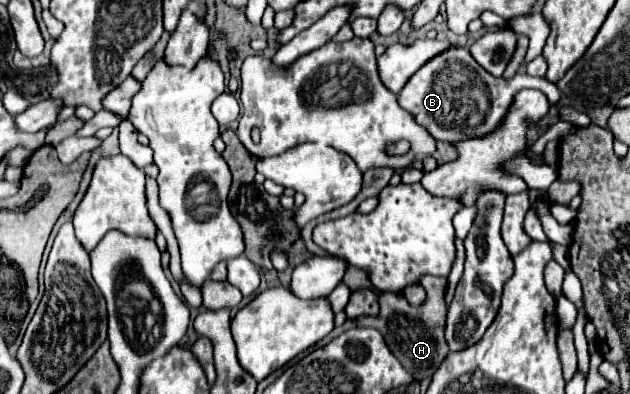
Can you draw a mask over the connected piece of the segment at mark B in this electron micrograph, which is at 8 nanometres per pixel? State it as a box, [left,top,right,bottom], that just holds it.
[398,46,561,144]

